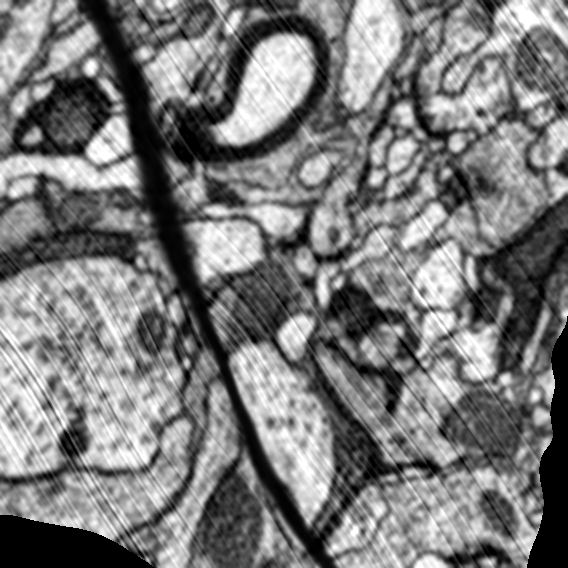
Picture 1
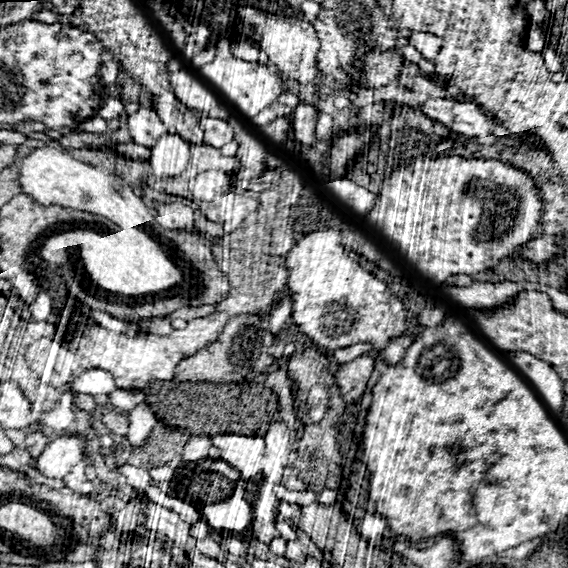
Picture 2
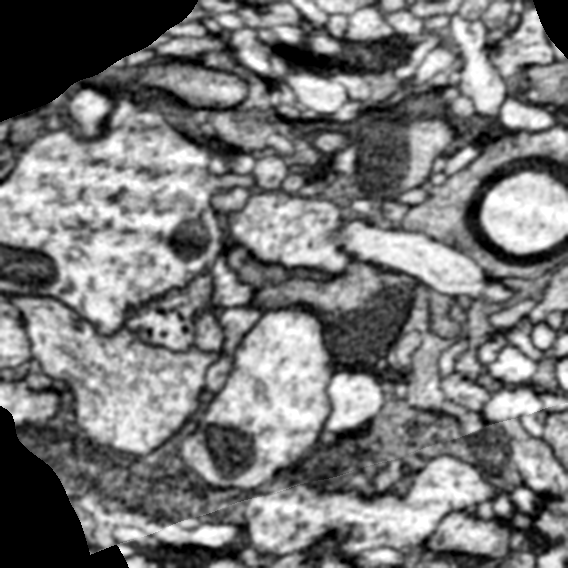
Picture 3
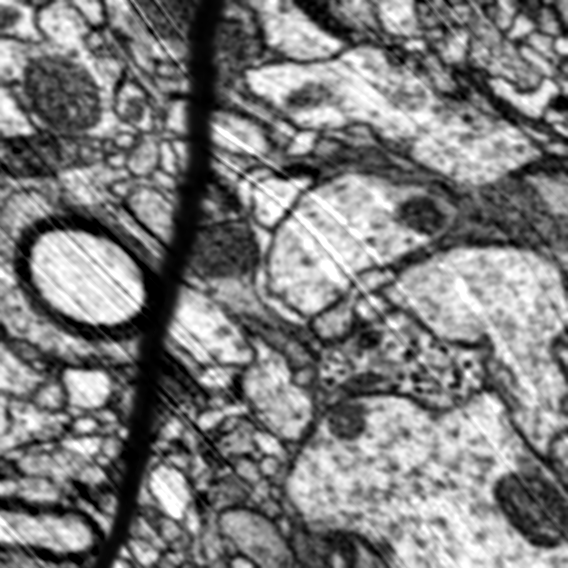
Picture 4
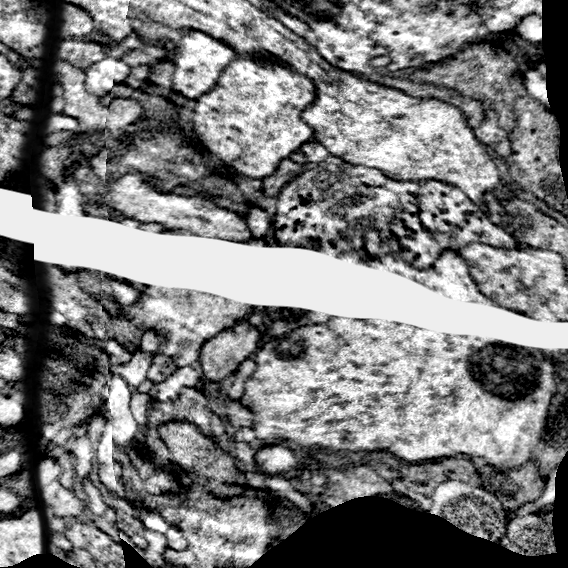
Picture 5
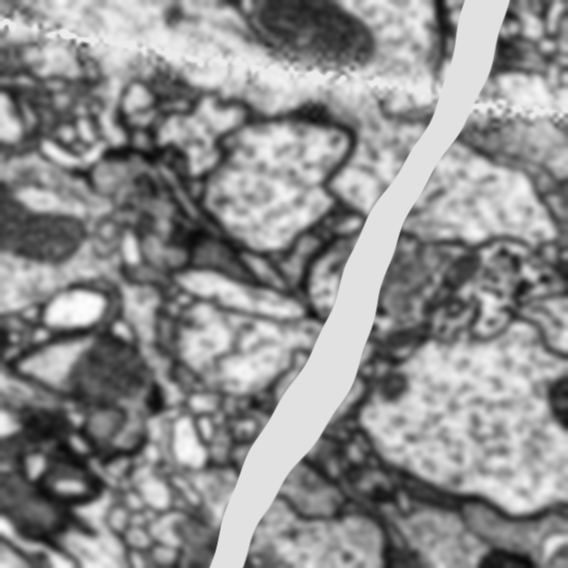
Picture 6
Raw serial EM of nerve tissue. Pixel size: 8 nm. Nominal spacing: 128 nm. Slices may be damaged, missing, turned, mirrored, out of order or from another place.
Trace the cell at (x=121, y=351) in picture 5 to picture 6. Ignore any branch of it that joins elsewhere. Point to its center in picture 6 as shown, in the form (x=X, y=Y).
(x=16, y=224)

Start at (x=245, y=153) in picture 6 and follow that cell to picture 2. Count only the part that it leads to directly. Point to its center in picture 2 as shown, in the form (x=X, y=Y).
(x=446, y=217)

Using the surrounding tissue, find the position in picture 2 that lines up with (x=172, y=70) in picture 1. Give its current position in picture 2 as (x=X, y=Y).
(x=139, y=350)

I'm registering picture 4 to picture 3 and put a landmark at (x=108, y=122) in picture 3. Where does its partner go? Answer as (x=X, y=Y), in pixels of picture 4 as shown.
(x=355, y=557)

